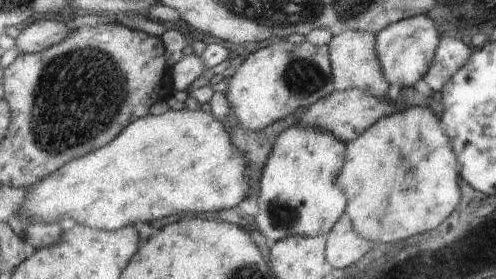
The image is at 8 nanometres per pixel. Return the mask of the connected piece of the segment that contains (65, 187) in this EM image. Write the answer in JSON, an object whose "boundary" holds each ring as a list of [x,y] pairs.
{"boundary":[[[168,110],[160,116],[137,118],[117,138],[83,158],[75,158],[29,188],[24,211],[36,224],[85,225],[97,230],[114,231],[135,222],[153,222],[173,214],[219,212],[249,198],[248,162],[231,142],[222,122],[201,110]]]}

